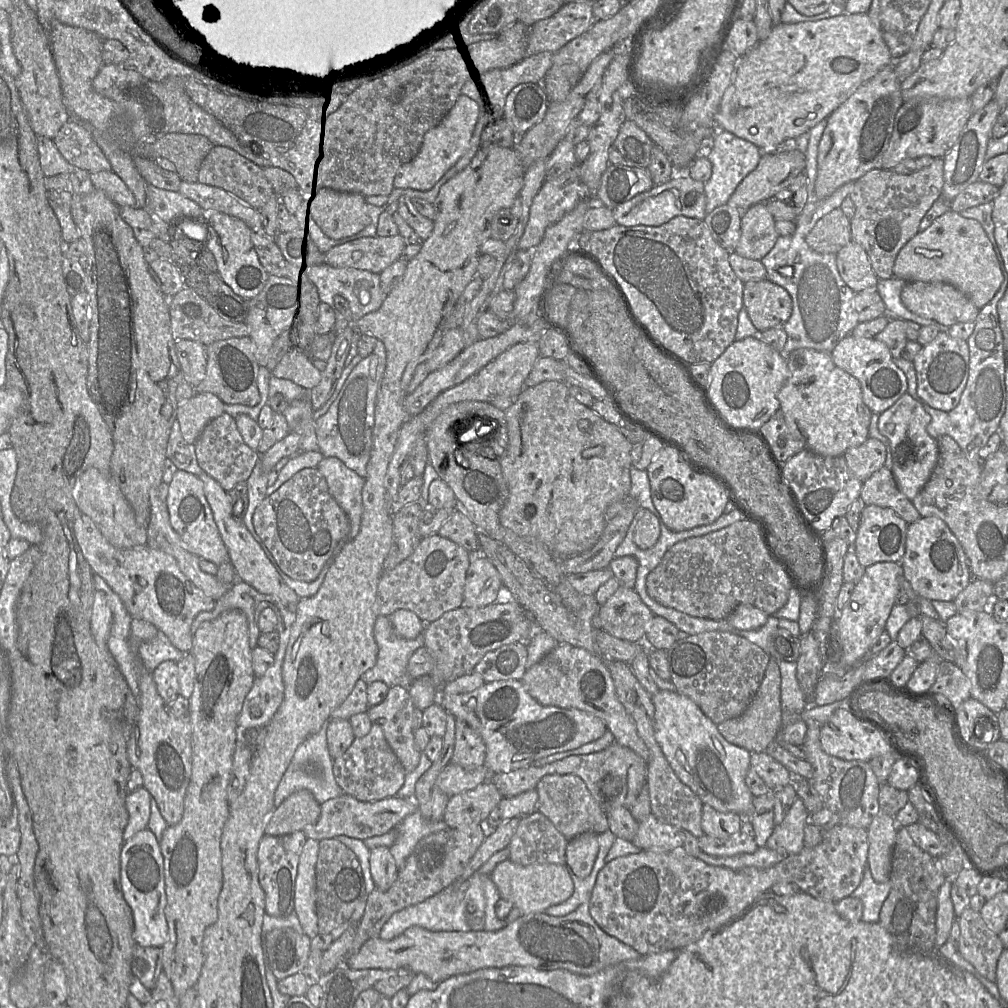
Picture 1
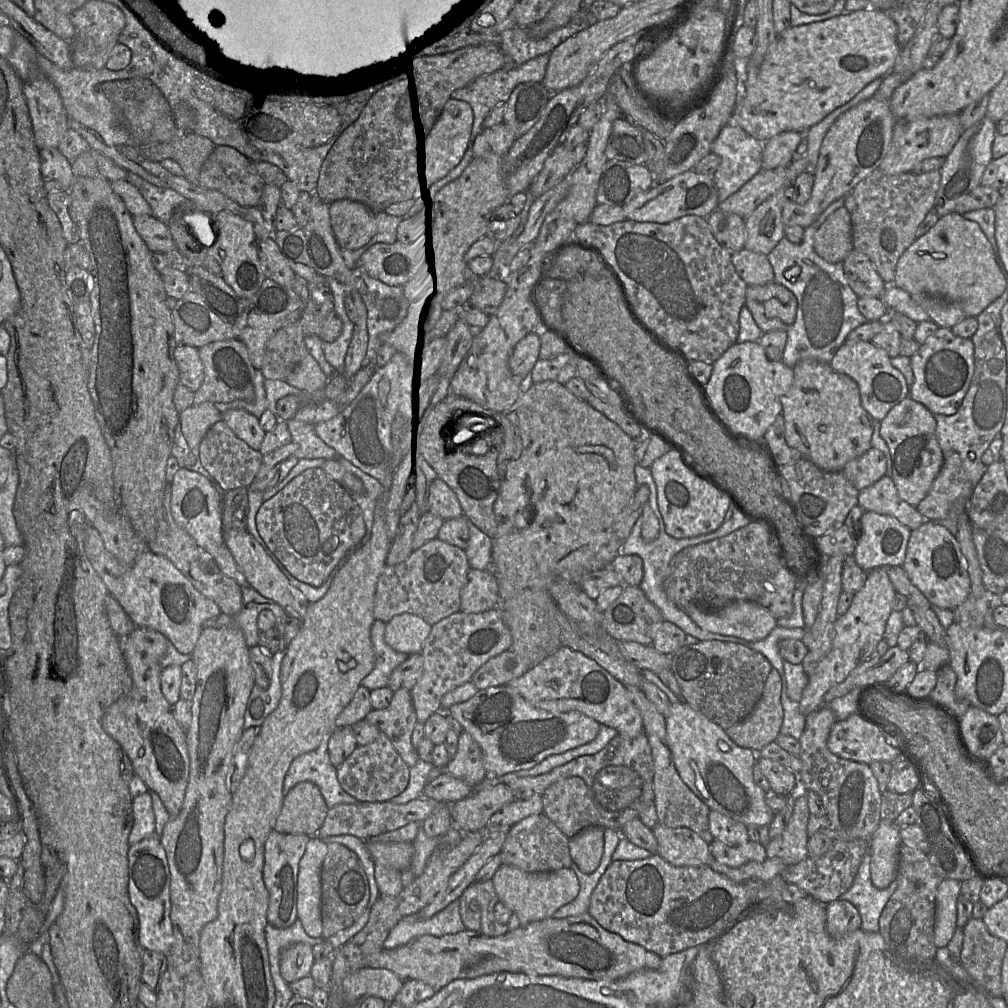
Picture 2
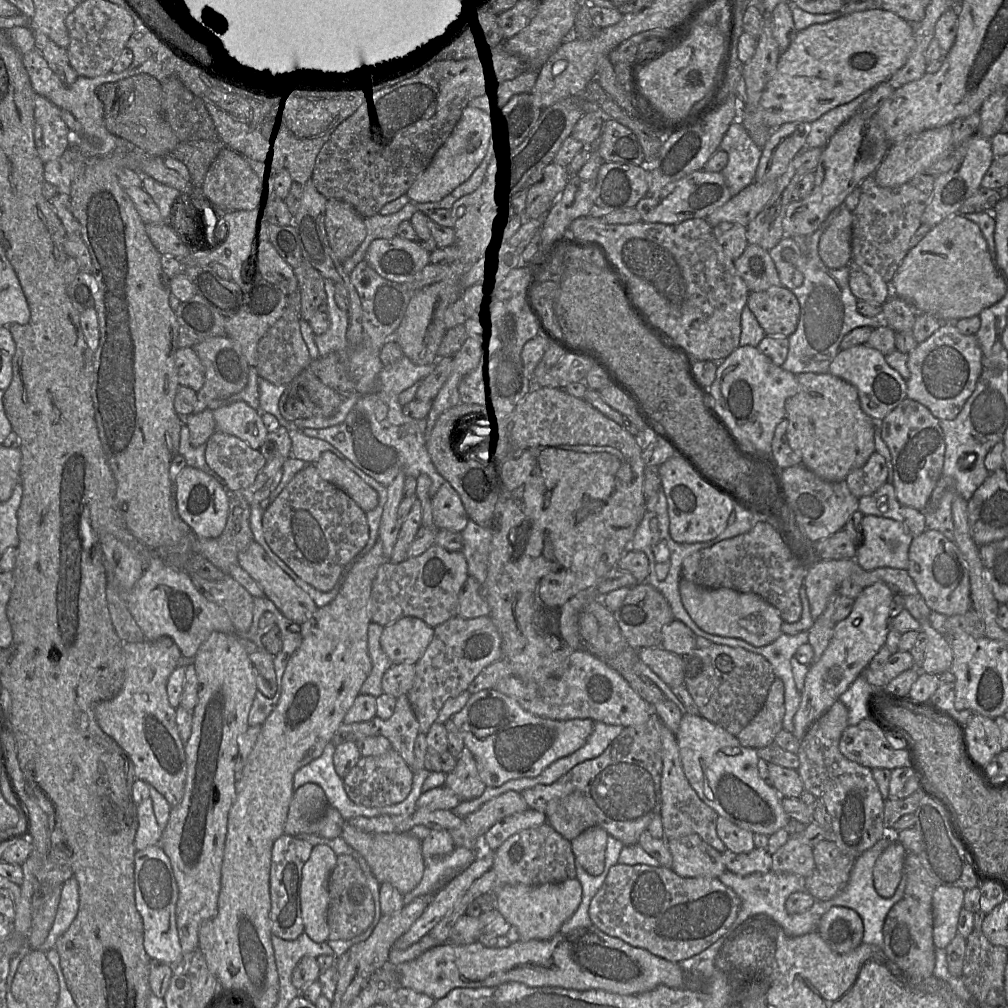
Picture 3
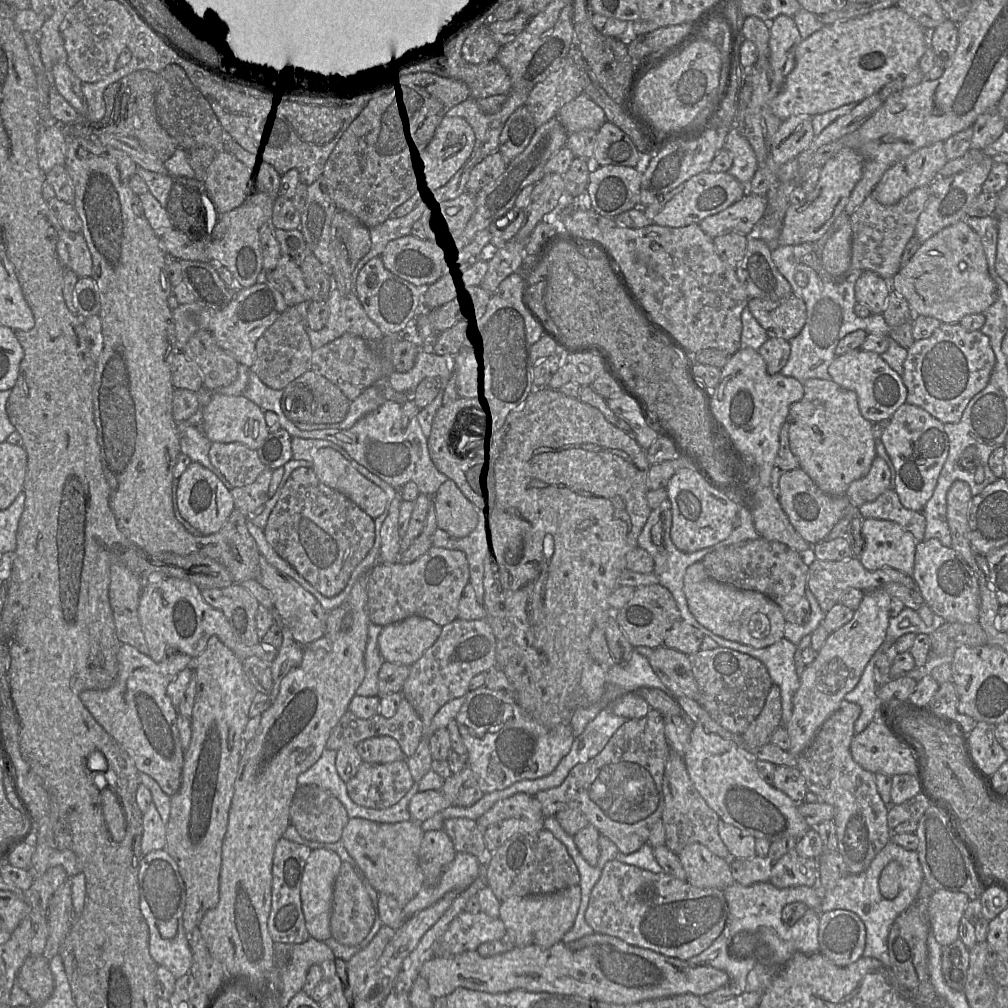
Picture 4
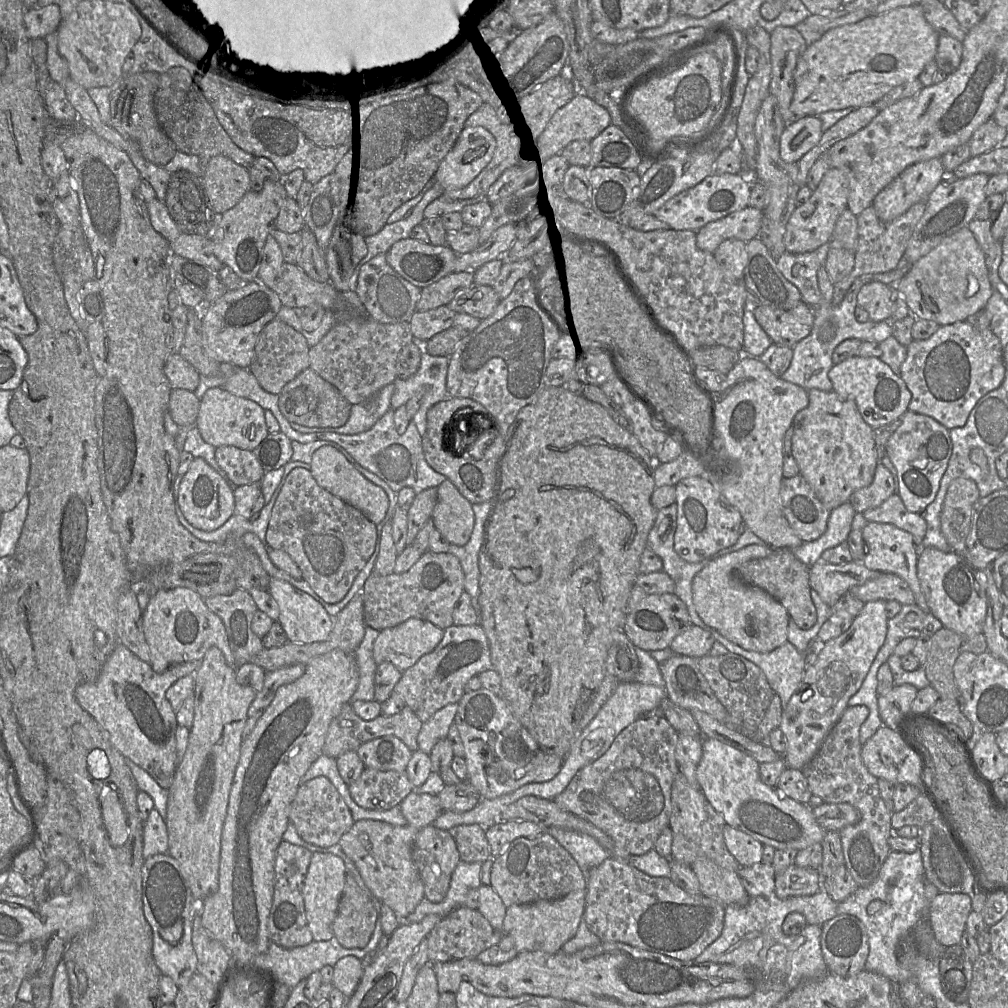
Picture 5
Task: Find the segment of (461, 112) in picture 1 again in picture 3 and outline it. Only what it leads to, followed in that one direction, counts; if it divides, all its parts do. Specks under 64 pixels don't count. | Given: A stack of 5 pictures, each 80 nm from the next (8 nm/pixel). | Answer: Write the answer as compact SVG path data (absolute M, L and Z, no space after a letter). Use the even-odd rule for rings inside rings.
M468 105L449 138L406 192L409 200L414 203L437 202L467 181L482 163L490 150L490 144L497 137L498 114L486 113Z

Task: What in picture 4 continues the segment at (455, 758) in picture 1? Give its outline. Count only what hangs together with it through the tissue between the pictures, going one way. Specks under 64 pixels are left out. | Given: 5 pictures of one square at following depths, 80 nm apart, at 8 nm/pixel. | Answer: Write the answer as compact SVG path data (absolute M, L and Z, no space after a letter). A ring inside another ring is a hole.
M468 765L445 779L441 791L451 806L461 807L474 805L484 795Z

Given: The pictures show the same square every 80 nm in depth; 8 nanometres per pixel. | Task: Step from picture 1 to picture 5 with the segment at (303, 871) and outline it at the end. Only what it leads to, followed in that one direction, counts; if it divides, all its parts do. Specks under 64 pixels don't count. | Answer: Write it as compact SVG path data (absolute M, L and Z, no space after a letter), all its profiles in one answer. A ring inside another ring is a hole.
M312 853L303 887L303 898L307 922L314 941L329 941L335 937L333 922L337 915L345 880L346 868L341 858L330 853Z

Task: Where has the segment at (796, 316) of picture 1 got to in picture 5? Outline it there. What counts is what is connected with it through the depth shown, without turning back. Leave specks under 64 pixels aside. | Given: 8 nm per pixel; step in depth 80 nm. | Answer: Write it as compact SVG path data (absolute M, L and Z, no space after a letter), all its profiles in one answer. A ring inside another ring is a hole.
M827 242L814 251L794 254L785 251L777 260L776 265L782 275L801 293L802 301L807 304L813 311L814 322L810 334L799 341L793 349L793 357L789 368L782 374L781 378L787 382L796 384L805 390L819 389L822 391L833 391L833 385L829 379L829 370L833 367L832 354L834 349L844 340L855 338L862 341L883 342L892 335L892 326L890 321L858 322L855 318L855 299L854 285L857 280L864 277L863 274L855 279L847 291L843 301L838 305L825 301L819 286L817 273L824 266L827 253L830 249L830 242ZM795 264L801 264L800 276L795 277L792 274L792 267Z

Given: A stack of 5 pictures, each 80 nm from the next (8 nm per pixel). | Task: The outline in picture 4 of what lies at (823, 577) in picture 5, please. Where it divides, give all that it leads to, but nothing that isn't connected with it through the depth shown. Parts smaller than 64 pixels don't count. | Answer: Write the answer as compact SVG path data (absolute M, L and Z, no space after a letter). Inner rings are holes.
M858 557L840 561L811 558L808 561L808 567L807 586L825 613L828 613L835 604L839 603L839 598L848 588L857 588L866 592L895 582L910 589L917 589L916 582L908 574L894 568L881 568L876 571L869 571L863 567Z

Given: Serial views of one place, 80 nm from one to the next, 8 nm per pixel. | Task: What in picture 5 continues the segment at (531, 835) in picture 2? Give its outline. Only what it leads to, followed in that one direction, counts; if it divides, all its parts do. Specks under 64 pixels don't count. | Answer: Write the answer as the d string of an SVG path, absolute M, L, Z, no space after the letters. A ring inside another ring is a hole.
M547 831L537 837L520 837L513 840L492 860L491 886L506 907L556 900L586 888L585 875L575 859Z

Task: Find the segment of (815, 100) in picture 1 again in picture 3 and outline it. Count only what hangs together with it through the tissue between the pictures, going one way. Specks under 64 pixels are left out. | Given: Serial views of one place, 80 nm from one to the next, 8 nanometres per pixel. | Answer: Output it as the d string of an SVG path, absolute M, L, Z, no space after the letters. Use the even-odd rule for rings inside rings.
M879 8L842 15L796 32L789 47L780 54L775 73L761 95L759 103L764 123L776 129L785 123L817 120L833 108L888 81L906 63L913 47L913 26L895 13Z

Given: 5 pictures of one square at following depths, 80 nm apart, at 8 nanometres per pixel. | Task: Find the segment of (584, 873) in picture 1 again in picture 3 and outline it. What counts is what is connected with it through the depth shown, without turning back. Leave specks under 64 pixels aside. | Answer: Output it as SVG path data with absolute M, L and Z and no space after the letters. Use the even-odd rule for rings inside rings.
M595 825L570 841L575 860L590 875L596 875L602 871L607 837L607 832Z

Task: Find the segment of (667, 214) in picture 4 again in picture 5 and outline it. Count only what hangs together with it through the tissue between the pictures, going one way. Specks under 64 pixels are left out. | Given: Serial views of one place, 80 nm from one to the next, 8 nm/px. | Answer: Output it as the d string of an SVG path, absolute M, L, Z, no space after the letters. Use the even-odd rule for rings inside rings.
M746 173L711 174L696 186L669 199L654 216L665 222L673 230L697 232L709 222L719 220L748 206L751 191L750 179Z

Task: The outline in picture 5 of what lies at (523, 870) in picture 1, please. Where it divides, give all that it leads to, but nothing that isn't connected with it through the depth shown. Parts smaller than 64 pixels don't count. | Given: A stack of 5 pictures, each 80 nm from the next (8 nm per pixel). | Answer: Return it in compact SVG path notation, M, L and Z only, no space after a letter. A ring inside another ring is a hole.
M585 890L573 891L556 900L542 900L530 904L514 904L506 909L503 934L510 935L518 952L542 951L556 953L571 939L584 912Z

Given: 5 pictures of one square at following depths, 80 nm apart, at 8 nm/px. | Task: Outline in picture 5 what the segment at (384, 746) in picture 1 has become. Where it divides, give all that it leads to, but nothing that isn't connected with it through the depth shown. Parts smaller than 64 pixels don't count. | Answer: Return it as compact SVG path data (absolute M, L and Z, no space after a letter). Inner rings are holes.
M367 767L348 787L357 805L374 811L386 811L399 805L415 789L406 771L380 771Z

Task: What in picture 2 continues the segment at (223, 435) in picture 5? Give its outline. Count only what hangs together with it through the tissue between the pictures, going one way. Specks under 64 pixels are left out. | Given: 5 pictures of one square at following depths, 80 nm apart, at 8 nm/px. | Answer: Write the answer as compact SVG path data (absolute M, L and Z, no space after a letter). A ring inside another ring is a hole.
M230 409L222 413L222 419L234 434L252 449L259 450L266 432L259 418L243 409Z

